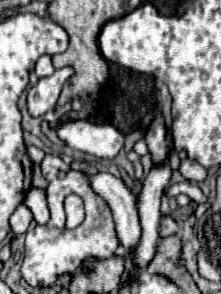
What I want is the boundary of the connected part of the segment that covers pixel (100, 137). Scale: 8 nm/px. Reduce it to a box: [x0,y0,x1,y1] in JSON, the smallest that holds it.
[58,122,124,160]

